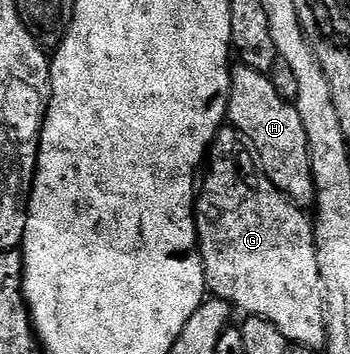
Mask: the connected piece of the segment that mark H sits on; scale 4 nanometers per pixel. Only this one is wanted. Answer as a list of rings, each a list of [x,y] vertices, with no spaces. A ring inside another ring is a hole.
[[[238,65],[230,72],[230,104],[226,110],[229,126],[244,133],[254,146],[261,170],[291,203],[303,209],[314,206],[314,177],[310,172],[310,146],[300,121],[297,106],[276,93],[269,74],[245,65]]]

